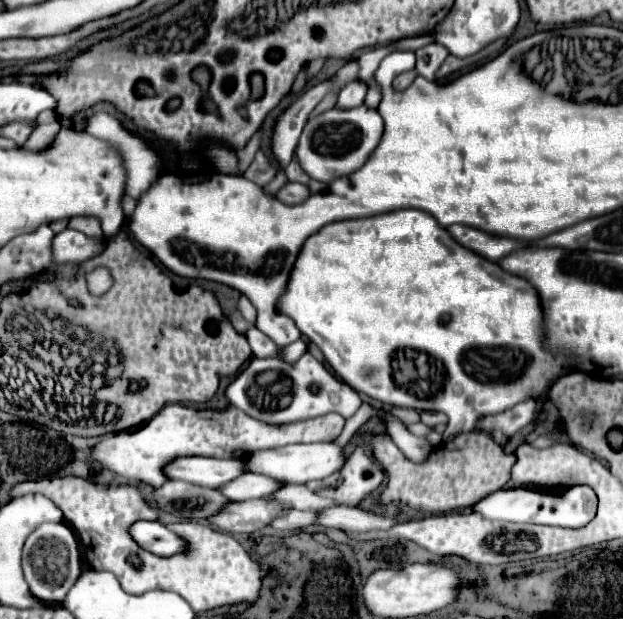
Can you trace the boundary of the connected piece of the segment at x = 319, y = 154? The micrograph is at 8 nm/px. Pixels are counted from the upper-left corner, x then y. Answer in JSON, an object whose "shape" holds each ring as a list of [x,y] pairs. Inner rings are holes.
{"shape":[[[360,105],[354,109],[332,107],[308,119],[300,135],[300,141],[298,141],[298,149],[294,153],[296,153],[300,167],[304,169],[306,175],[310,175],[310,179],[330,183],[362,167],[368,155],[378,145],[382,131],[384,131],[384,123],[376,109],[370,109],[366,105]]]}

